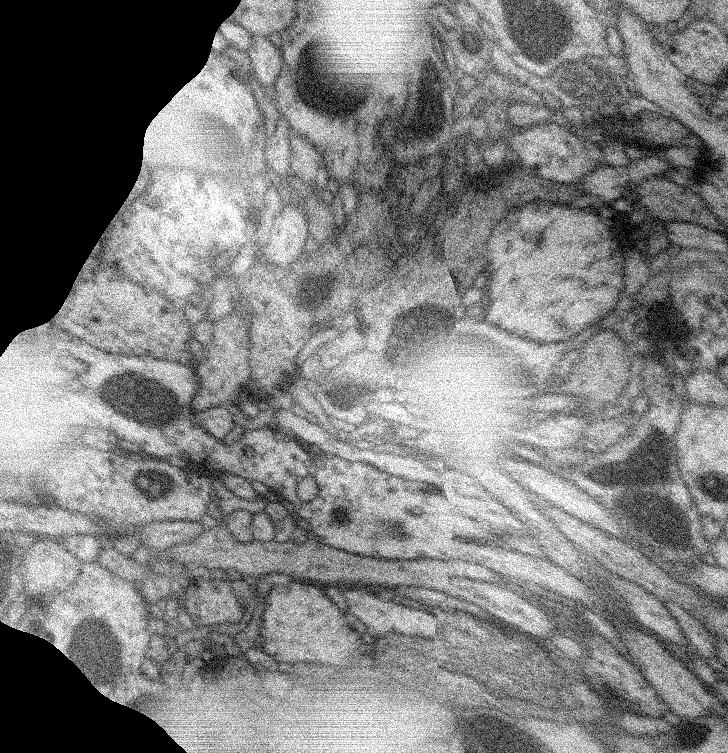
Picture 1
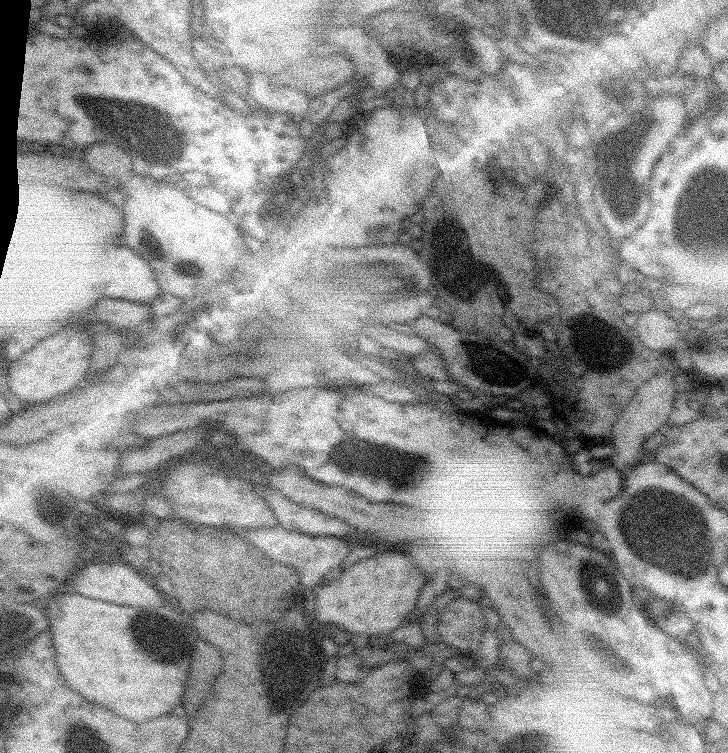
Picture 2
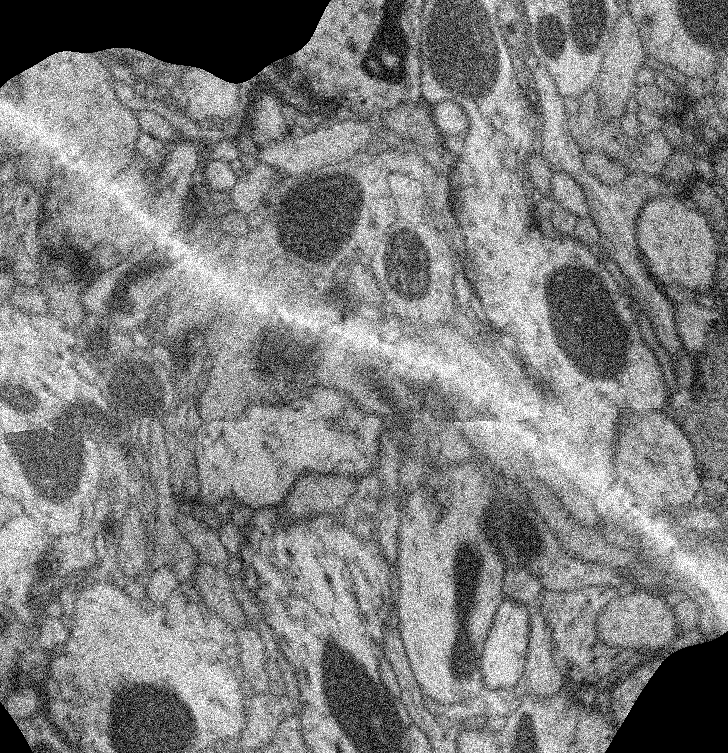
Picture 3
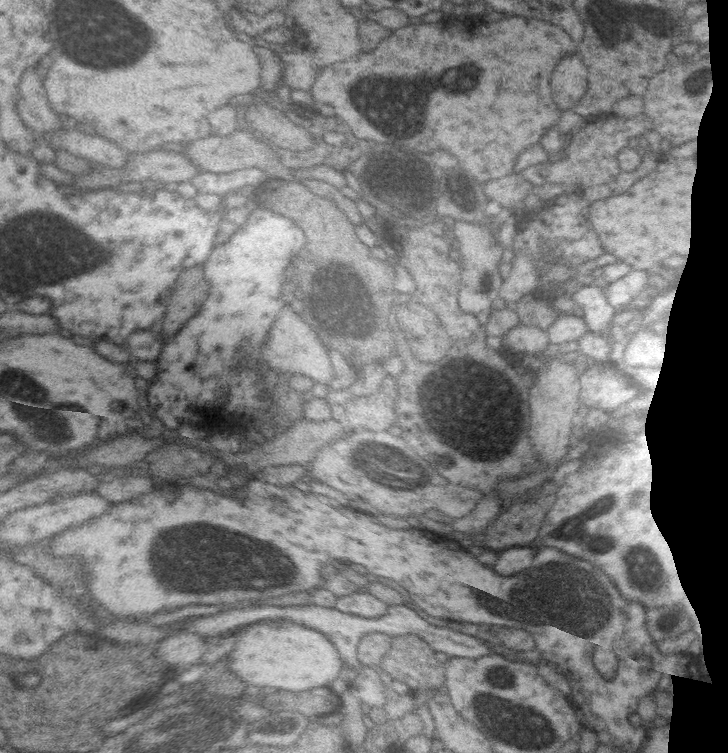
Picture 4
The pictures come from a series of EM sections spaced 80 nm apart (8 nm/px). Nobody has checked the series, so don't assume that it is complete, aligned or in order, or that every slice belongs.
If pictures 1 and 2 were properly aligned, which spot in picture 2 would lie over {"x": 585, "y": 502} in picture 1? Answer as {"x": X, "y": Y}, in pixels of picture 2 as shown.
{"x": 233, "y": 354}

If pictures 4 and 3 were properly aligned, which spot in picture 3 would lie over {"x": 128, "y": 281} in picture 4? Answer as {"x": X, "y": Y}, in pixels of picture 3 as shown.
{"x": 325, "y": 579}

